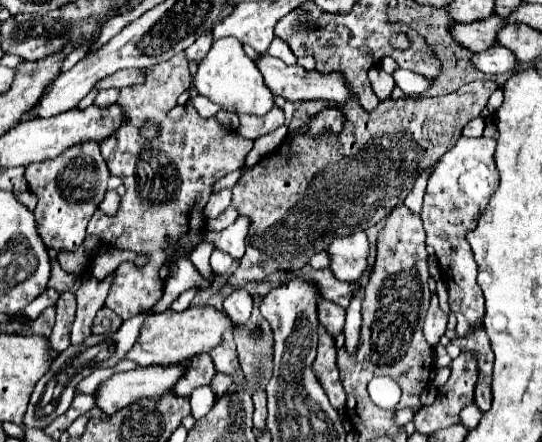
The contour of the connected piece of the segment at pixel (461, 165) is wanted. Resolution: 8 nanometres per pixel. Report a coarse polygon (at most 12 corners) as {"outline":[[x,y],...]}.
{"outline":[[460,137],[424,195],[458,337],[484,329],[464,235],[498,189],[496,139]]}

